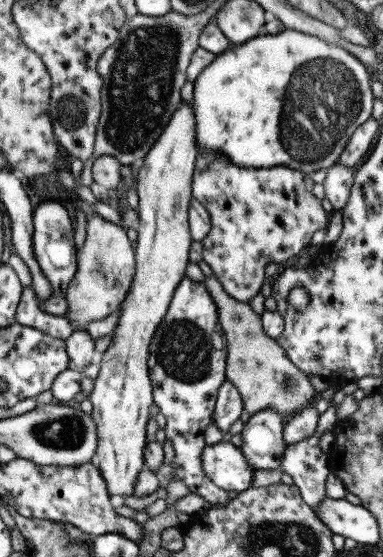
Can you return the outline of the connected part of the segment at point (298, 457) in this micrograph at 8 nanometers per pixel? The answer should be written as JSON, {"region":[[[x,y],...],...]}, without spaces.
{"region":[[[330,402],[329,407],[319,414],[317,427],[314,429],[314,432],[308,436],[308,438],[303,438],[298,442],[290,444],[285,443],[283,446],[283,455],[279,468],[284,472],[284,474],[288,474],[288,476],[292,478],[293,485],[298,488],[302,501],[306,503],[310,509],[312,509],[312,507],[316,507],[316,504],[320,503],[320,501],[325,498],[324,481],[329,472],[327,465],[328,458],[320,448],[319,440],[321,434],[325,430],[333,430],[336,428],[335,423],[338,420],[336,420],[336,415],[334,415],[335,409],[336,406]]]}

